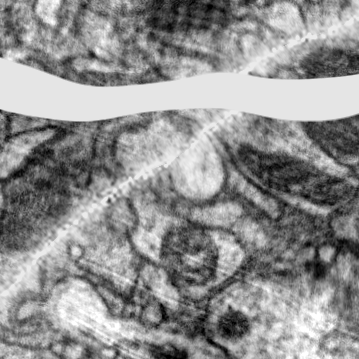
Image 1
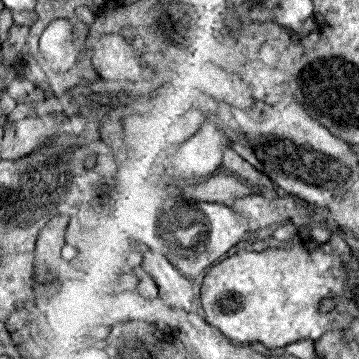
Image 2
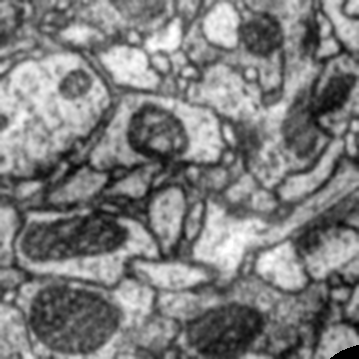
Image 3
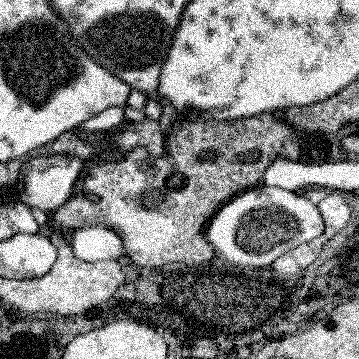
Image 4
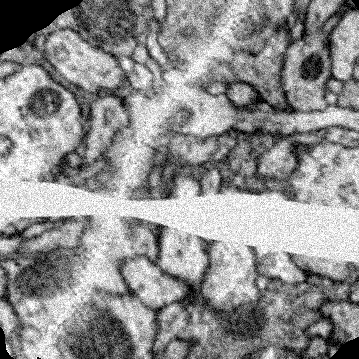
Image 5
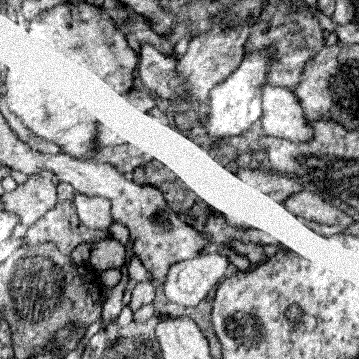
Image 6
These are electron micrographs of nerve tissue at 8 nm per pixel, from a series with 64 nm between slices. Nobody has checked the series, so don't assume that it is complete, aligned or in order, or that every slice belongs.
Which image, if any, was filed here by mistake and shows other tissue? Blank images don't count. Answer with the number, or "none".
4

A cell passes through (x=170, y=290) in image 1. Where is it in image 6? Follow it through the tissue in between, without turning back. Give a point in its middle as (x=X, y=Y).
(x=187, y=352)

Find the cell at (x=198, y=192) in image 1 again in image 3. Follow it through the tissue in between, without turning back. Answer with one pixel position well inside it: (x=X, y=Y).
(x=167, y=206)

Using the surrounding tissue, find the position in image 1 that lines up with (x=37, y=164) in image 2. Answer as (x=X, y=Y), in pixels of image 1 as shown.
(x=30, y=184)

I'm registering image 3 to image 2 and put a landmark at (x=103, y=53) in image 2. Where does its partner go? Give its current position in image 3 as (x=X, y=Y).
(x=305, y=269)

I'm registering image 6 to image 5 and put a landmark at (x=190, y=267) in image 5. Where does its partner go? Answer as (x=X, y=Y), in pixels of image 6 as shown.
(x=231, y=98)

